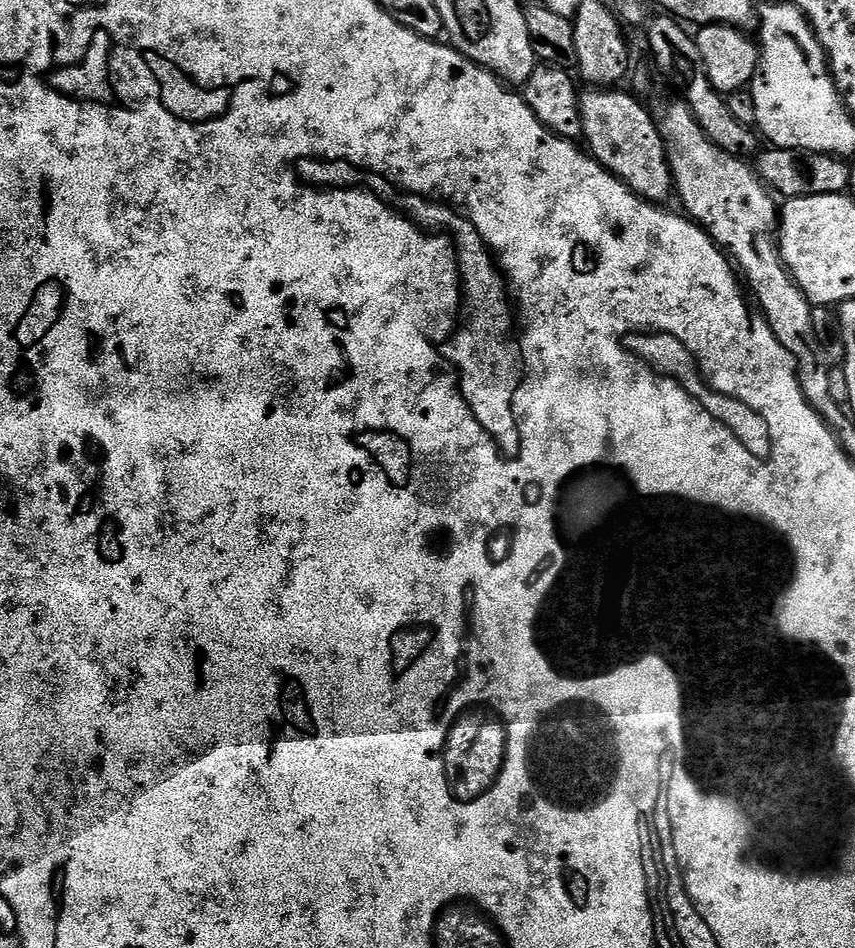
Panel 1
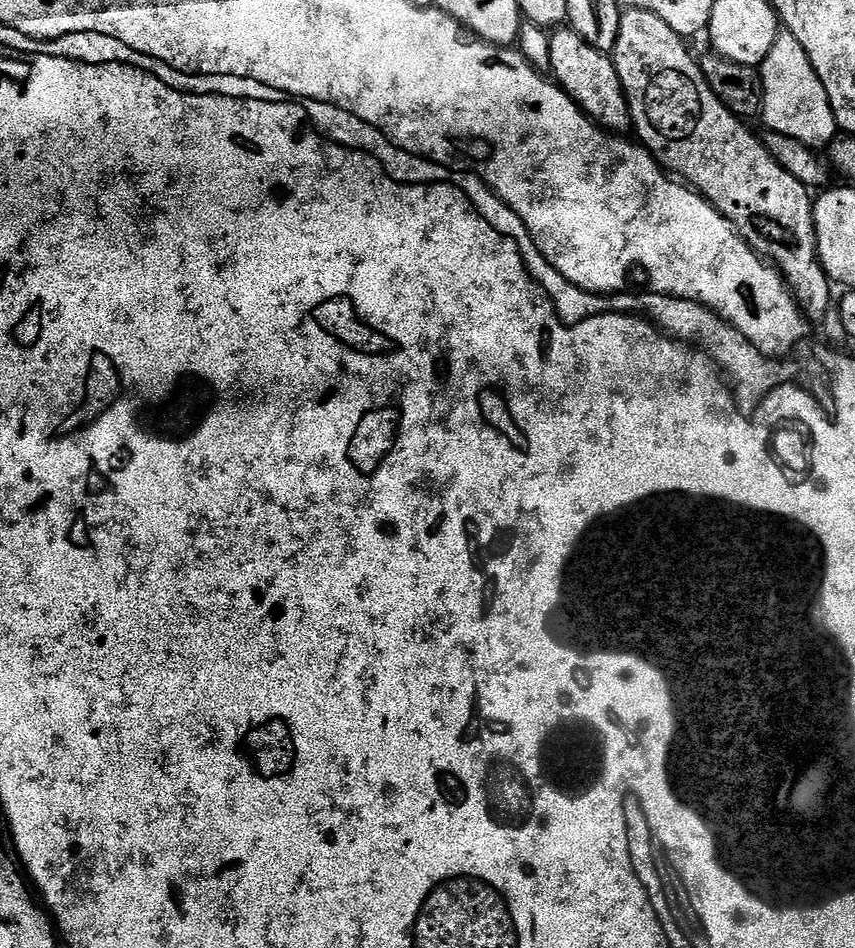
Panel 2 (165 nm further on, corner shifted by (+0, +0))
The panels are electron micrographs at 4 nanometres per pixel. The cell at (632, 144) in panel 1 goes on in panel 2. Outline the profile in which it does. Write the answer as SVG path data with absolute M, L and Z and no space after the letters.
M561 26L551 33L550 72L555 83L578 105L580 111L601 128L613 134L624 134L632 128L628 100L622 91L622 82L611 55L590 46L573 28Z

